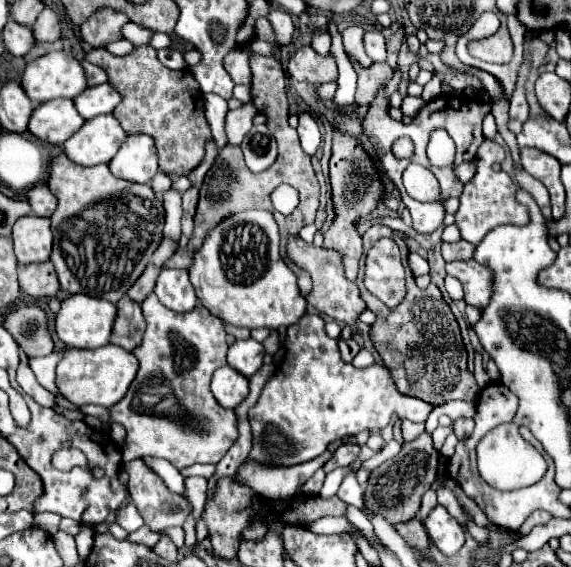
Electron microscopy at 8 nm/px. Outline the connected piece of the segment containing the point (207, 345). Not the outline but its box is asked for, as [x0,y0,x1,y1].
[111,293,239,469]

